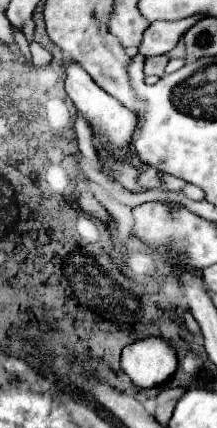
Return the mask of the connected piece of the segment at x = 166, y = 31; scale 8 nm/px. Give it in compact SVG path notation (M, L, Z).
M187 18L179 22L153 22L143 34L143 42L139 44L139 54L143 56L157 56L173 50L183 36L185 30L189 30L191 24L199 22L201 18Z

